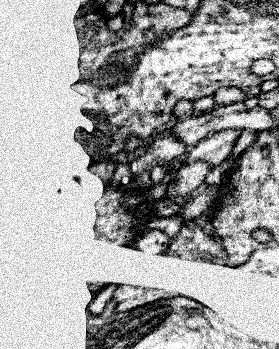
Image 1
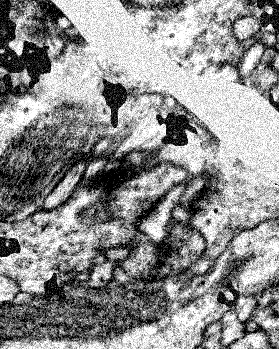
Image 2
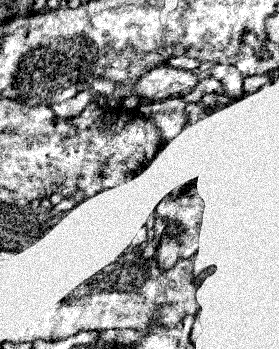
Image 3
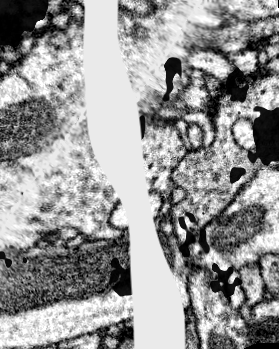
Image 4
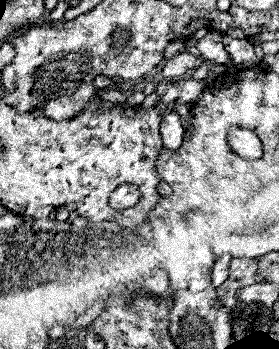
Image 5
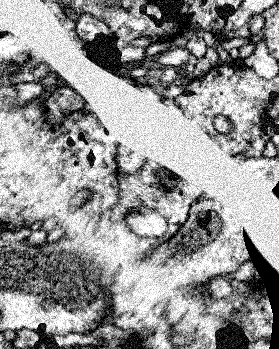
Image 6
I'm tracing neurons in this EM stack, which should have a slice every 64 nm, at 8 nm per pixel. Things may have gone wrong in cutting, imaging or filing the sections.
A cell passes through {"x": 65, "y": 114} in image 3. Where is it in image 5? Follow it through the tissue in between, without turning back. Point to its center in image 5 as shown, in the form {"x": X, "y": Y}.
{"x": 70, "y": 107}

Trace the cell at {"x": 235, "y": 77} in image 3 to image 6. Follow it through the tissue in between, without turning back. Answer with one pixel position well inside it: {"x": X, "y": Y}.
{"x": 197, "y": 47}

